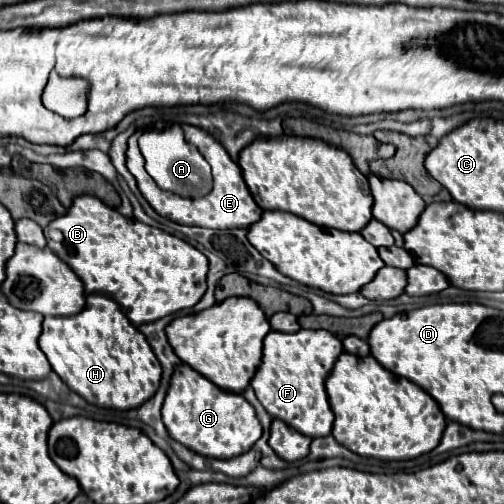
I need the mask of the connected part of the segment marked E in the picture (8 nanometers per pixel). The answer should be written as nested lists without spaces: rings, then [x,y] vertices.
[[[185,124],[183,126],[185,130],[185,140],[193,146],[199,148],[199,152],[203,154],[203,158],[209,162],[211,170],[213,170],[213,190],[203,196],[203,198],[181,198],[173,192],[167,192],[167,190],[161,190],[155,180],[147,174],[145,170],[145,160],[139,152],[139,146],[137,146],[137,138],[141,136],[141,132],[133,134],[129,138],[129,148],[127,148],[127,168],[129,172],[135,176],[137,180],[137,186],[141,190],[141,194],[147,198],[147,202],[153,206],[153,210],[173,222],[179,222],[179,224],[185,224],[185,226],[201,226],[201,228],[213,228],[213,230],[227,230],[227,228],[251,228],[255,222],[261,220],[261,214],[263,210],[255,204],[245,180],[243,180],[243,174],[241,174],[241,168],[237,162],[231,160],[231,156],[227,156],[227,150],[205,130],[197,128],[197,126],[189,126]]]

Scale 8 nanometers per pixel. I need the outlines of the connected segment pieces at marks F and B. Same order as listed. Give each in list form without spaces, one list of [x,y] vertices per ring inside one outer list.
[[[271,330],[265,336],[263,360],[251,380],[257,400],[273,416],[291,424],[307,436],[327,436],[333,428],[333,412],[325,394],[325,378],[333,370],[333,364],[343,354],[343,344],[327,330],[299,330],[283,334]]]
[[[77,196],[73,206],[67,210],[65,216],[55,218],[45,228],[45,238],[49,248],[71,266],[71,270],[83,280],[85,292],[105,294],[113,298],[131,324],[141,326],[147,322],[155,322],[167,314],[175,314],[183,308],[195,306],[207,290],[207,258],[191,244],[183,242],[177,236],[171,236],[159,228],[147,226],[137,220],[127,220],[117,210],[105,206],[95,196]]]

